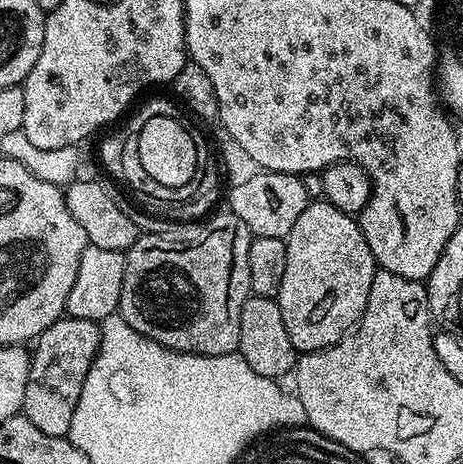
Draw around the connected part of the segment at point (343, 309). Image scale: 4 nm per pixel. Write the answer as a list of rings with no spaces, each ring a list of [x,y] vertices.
[[[324,200],[310,201],[299,220],[295,220],[295,228],[291,228],[285,247],[287,268],[276,300],[283,312],[283,324],[287,324],[287,336],[291,336],[291,344],[298,352],[333,346],[360,322],[367,308],[367,296],[371,296],[371,280],[379,269],[371,248],[367,248],[367,240],[363,240],[358,219]]]

